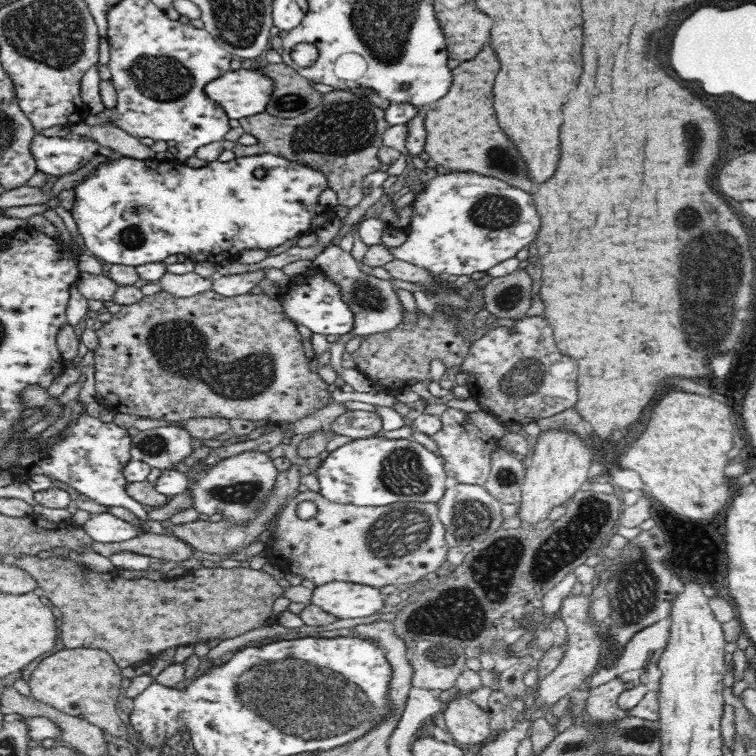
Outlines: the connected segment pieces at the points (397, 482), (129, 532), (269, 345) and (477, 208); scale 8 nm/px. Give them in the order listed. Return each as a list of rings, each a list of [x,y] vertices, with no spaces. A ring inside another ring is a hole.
[[[368,437],[354,439],[330,452],[314,472],[320,483],[320,494],[338,504],[354,504],[359,507],[385,507],[398,502],[438,502],[446,492],[446,469],[442,457],[426,449],[413,438],[388,439]]]
[[[108,511],[98,515],[91,514],[82,527],[92,540],[103,543],[124,542],[140,534],[138,527]]]
[[[211,288],[206,292],[182,298],[167,292],[160,291],[152,295],[144,295],[142,300],[131,305],[121,305],[121,310],[112,315],[112,318],[94,328],[99,338],[95,348],[95,390],[98,402],[115,414],[132,414],[168,422],[187,421],[196,417],[206,418],[242,418],[242,420],[268,420],[270,422],[286,423],[292,425],[301,418],[315,413],[319,408],[333,401],[331,397],[332,386],[325,383],[322,378],[312,372],[308,367],[302,336],[296,325],[283,313],[279,298],[272,299],[265,293],[246,293],[238,296],[222,296]]]
[[[440,170],[439,175],[426,181],[425,187],[416,192],[409,206],[413,208],[413,215],[406,242],[398,248],[384,247],[394,259],[405,260],[443,277],[487,272],[528,247],[540,228],[540,216],[528,192],[475,172]]]

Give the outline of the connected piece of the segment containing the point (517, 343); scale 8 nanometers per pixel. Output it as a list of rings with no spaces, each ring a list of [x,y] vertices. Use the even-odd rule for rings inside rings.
[[[529,316],[517,319],[514,332],[505,326],[499,326],[475,340],[464,359],[462,372],[468,375],[467,385],[471,396],[485,407],[486,412],[494,415],[502,424],[519,425],[536,422],[541,418],[554,416],[568,410],[576,404],[576,376],[578,362],[570,356],[562,356],[554,342],[554,330],[550,322],[541,316]]]

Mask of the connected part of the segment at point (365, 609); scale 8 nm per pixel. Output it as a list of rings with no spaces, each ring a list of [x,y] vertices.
[[[330,582],[314,588],[312,604],[341,618],[364,618],[388,609],[380,590],[364,584]]]

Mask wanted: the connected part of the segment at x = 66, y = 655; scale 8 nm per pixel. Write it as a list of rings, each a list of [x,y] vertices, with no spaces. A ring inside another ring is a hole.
[[[63,649],[41,660],[32,671],[29,679],[31,697],[60,712],[98,725],[105,733],[128,740],[127,721],[118,708],[123,678],[120,670],[114,659],[104,650]]]

